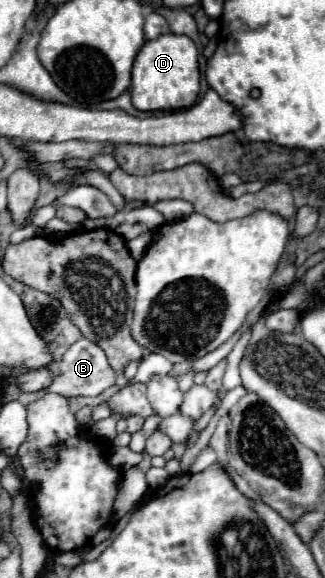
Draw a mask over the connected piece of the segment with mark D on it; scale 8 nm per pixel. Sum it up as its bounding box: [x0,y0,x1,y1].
[132,33,200,111]

